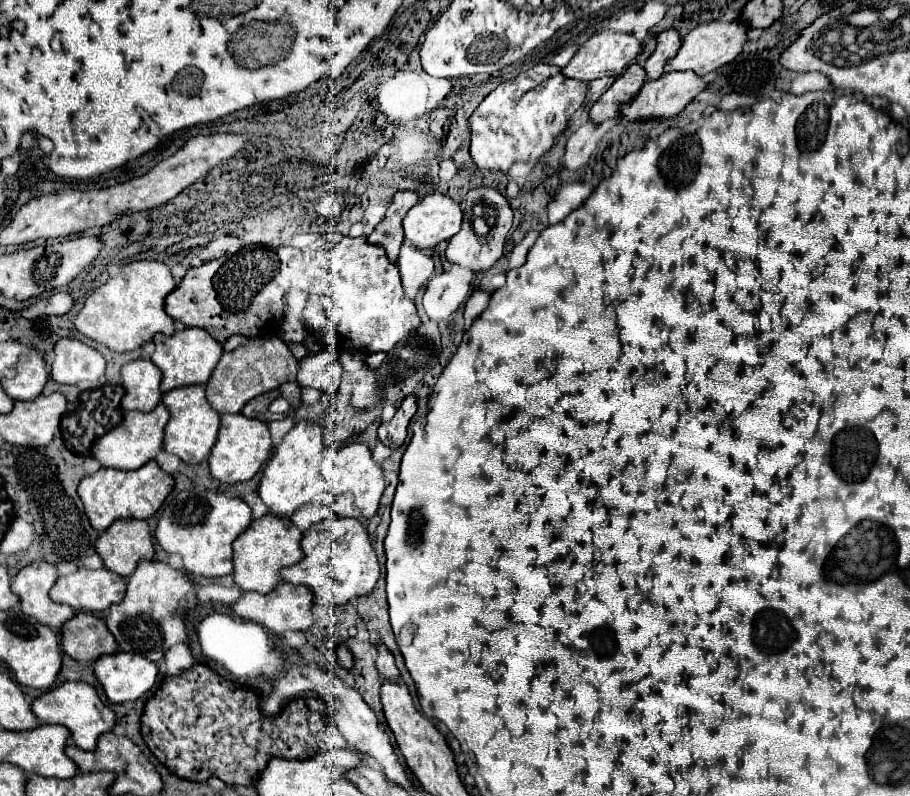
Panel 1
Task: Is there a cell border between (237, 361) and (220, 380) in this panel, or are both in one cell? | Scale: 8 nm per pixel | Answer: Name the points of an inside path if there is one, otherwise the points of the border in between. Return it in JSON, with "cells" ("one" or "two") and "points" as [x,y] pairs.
{"cells":"one","points":[[231,373]]}

